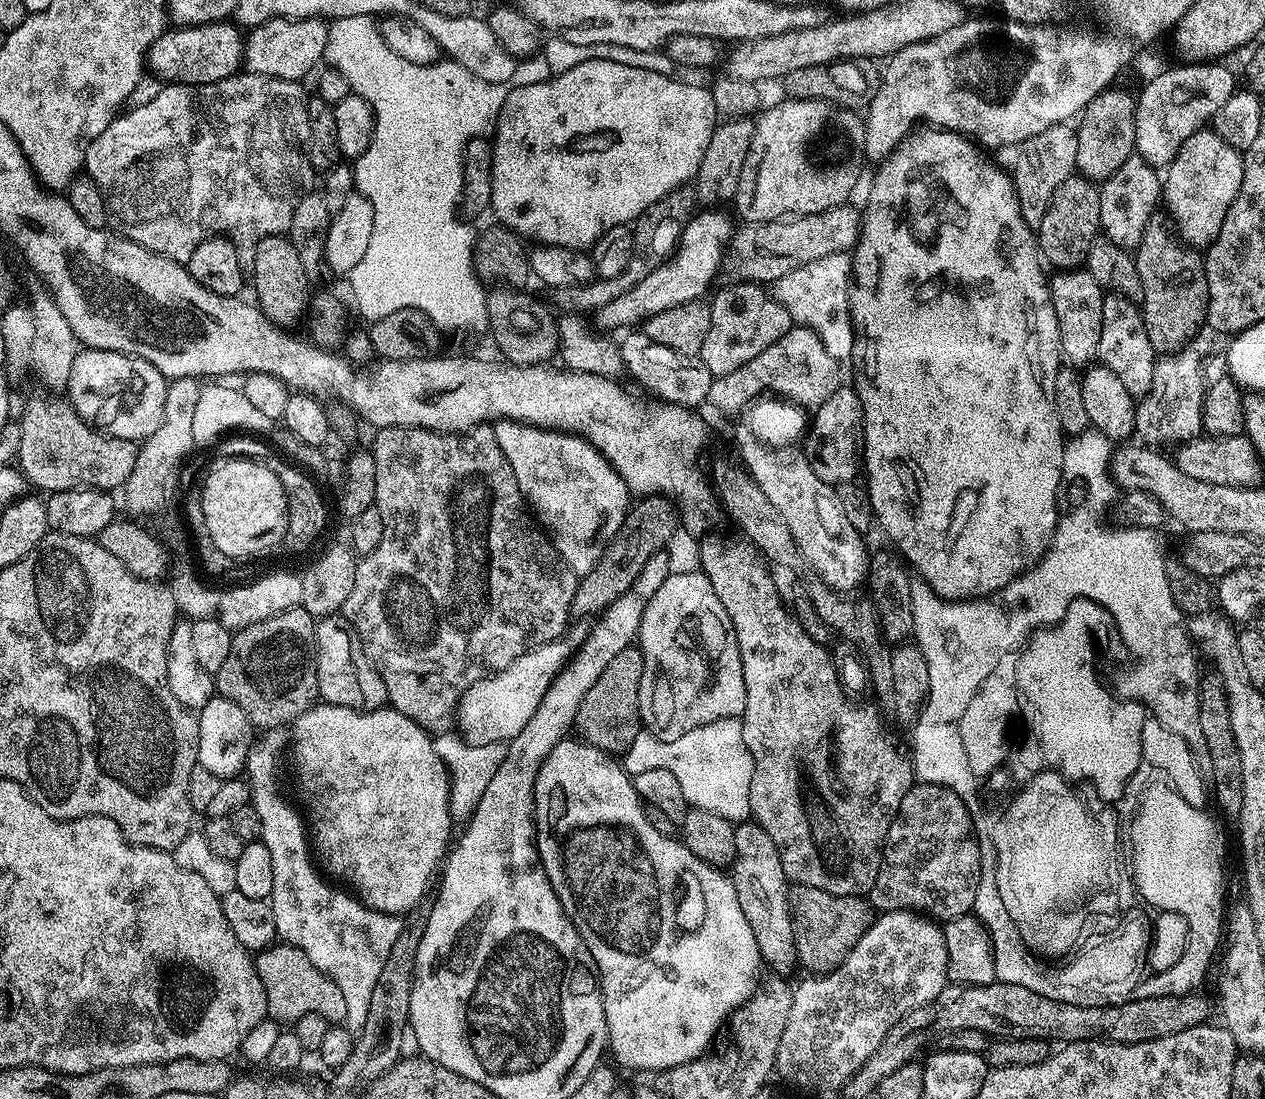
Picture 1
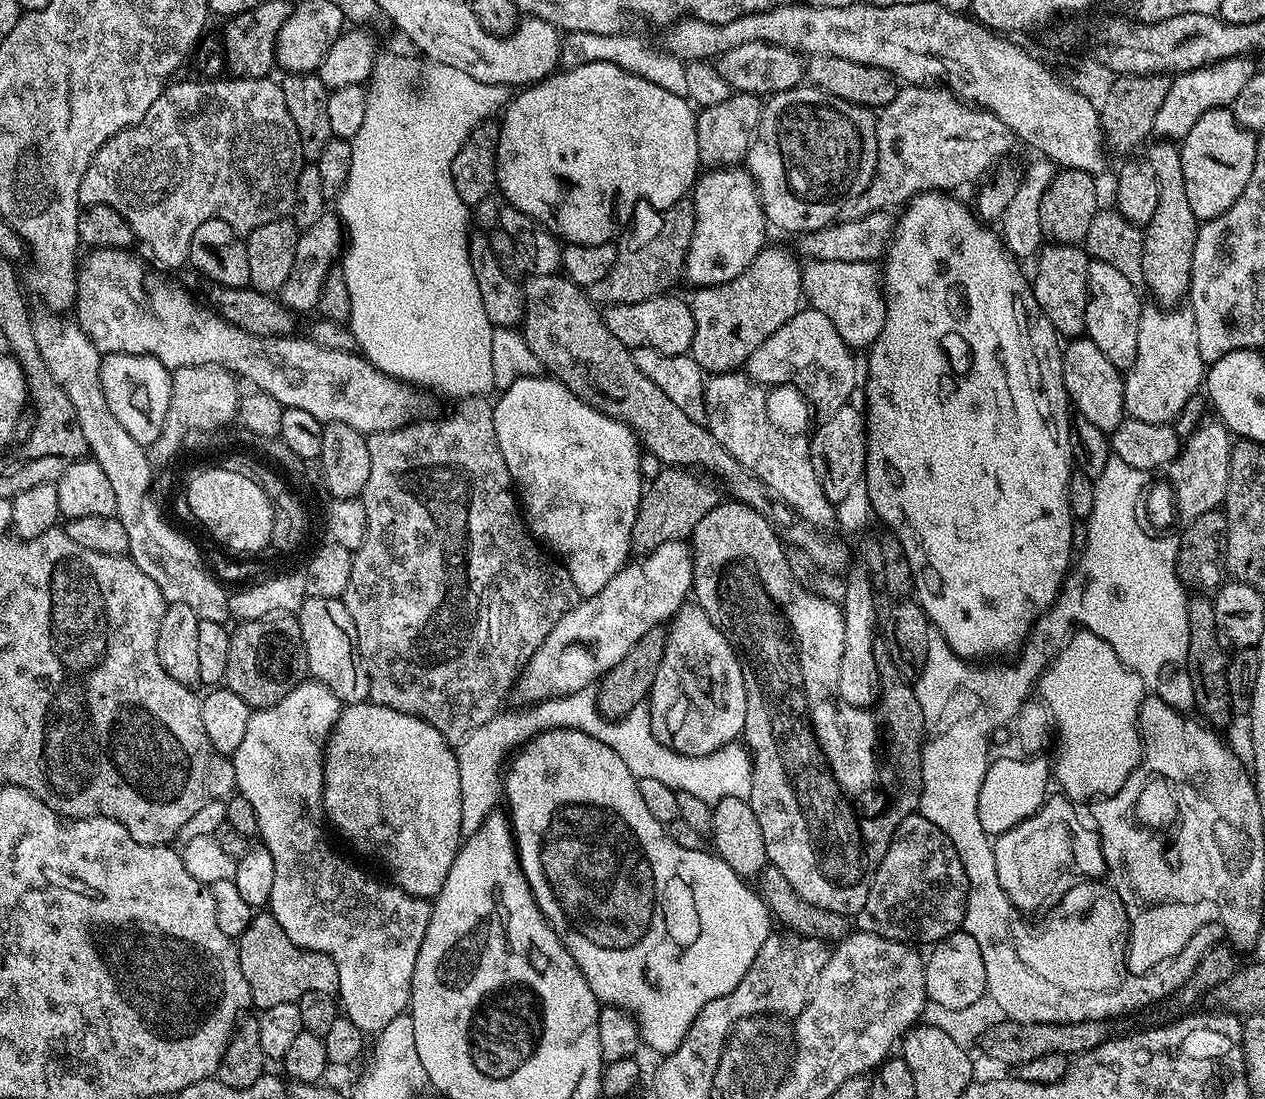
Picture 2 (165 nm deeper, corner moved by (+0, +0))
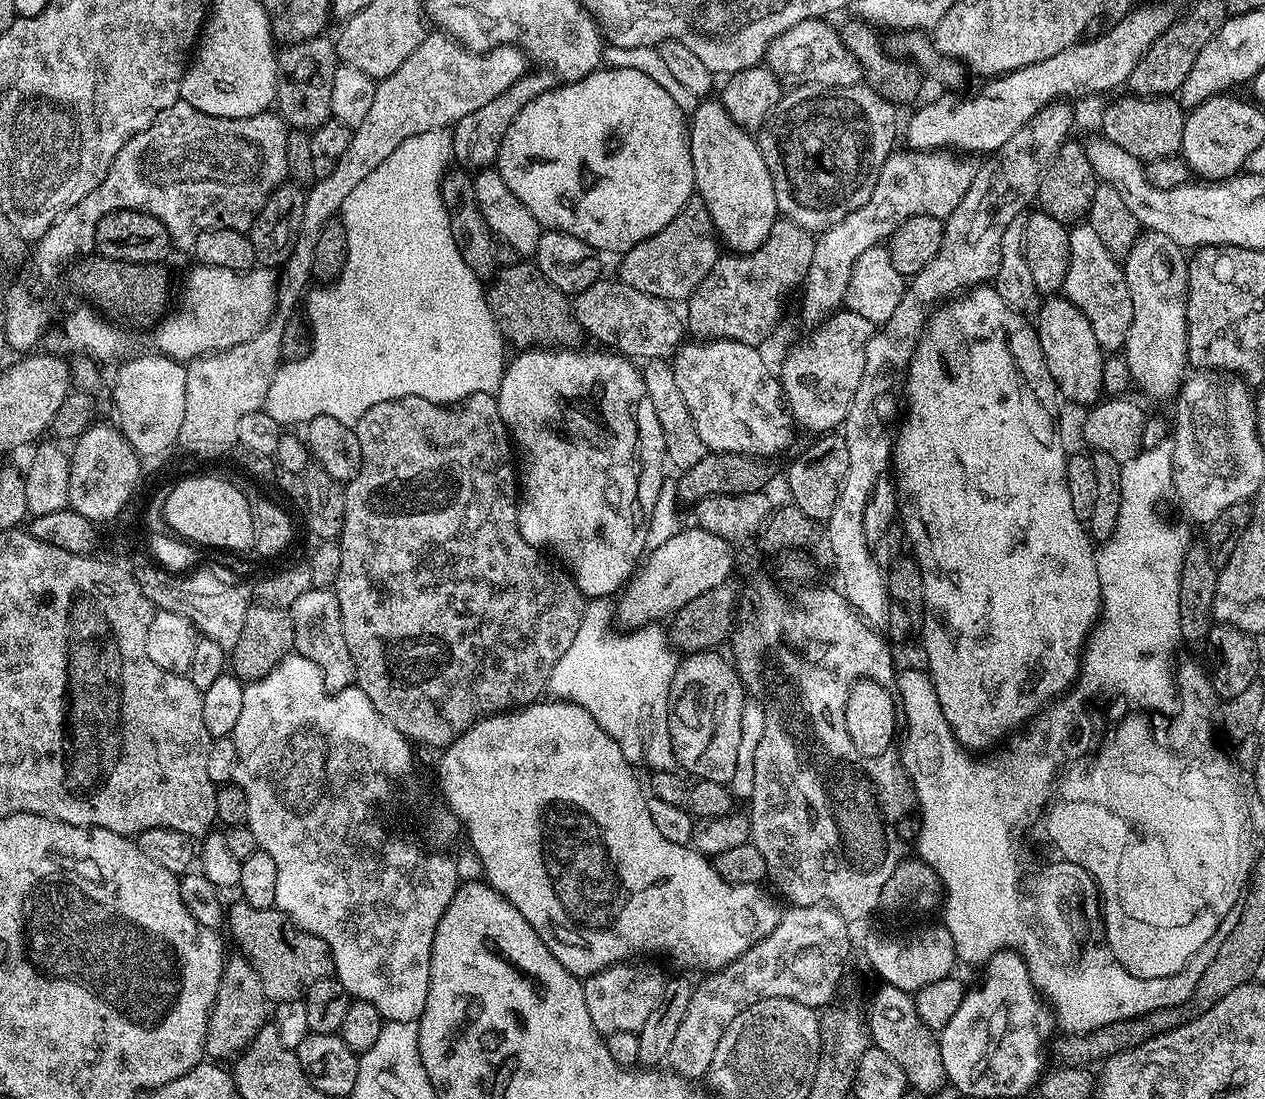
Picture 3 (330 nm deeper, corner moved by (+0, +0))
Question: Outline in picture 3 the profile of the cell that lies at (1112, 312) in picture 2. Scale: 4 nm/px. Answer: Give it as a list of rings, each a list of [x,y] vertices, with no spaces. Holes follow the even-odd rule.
[[[1087,222],[1077,223],[1069,231],[1068,237],[1070,266],[1066,270],[1062,295],[1078,306],[1082,314],[1086,314],[1090,327],[1094,329],[1094,338],[1098,338],[1098,346],[1105,353],[1119,353],[1126,342],[1126,334],[1130,334],[1130,322],[1134,318],[1134,302],[1130,302],[1130,286],[1126,286],[1121,261],[1110,250],[1106,250],[1102,238],[1098,238]]]

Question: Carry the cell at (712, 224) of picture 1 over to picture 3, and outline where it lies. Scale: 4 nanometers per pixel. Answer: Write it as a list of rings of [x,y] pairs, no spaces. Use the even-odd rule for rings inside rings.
[[[704,98],[700,105],[690,113],[690,158],[694,166],[694,192],[702,198],[706,210],[710,210],[710,218],[714,222],[719,239],[729,244],[736,254],[753,252],[766,242],[774,222],[778,219],[776,199],[774,198],[774,182],[770,182],[770,170],[766,170],[766,162],[760,153],[757,137],[751,131],[740,128],[726,114],[719,99]]]

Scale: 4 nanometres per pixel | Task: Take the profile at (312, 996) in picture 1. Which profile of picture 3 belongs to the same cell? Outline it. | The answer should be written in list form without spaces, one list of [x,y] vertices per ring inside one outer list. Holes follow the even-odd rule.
[[[237,902],[233,908],[231,905],[227,909],[226,932],[240,947],[237,948],[239,955],[248,960],[254,970],[258,970],[262,990],[266,990],[266,998],[273,1005],[301,999],[314,982],[333,975],[330,946],[326,946],[322,938],[314,938],[314,934],[297,928],[277,907],[255,908]]]

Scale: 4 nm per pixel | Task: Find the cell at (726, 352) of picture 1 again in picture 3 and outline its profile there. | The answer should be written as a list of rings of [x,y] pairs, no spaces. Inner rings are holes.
[[[778,218],[762,246],[753,252],[743,254],[724,254],[714,262],[710,274],[698,282],[694,294],[686,301],[688,316],[686,312],[686,328],[692,332],[697,341],[707,342],[710,340],[733,340],[753,346],[763,345],[763,340],[776,328],[780,315],[784,312],[784,299],[792,291],[799,289],[804,281],[808,279],[810,270],[810,258],[814,258],[814,246],[816,236],[806,231],[789,220]]]

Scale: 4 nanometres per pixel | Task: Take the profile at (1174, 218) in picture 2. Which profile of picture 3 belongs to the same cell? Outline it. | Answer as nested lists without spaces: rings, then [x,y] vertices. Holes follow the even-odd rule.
[[[1127,94],[1116,100],[1104,112],[1100,124],[1104,127],[1103,139],[1122,146],[1134,158],[1142,162],[1175,156],[1182,146],[1185,109],[1181,108],[1179,99],[1172,96],[1138,96]]]

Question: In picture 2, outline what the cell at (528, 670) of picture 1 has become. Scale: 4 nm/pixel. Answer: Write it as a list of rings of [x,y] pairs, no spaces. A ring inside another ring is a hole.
[[[683,540],[666,542],[658,546],[658,550],[625,564],[621,572],[614,574],[614,578],[610,578],[610,582],[606,582],[606,586],[598,590],[598,594],[583,597],[569,612],[562,614],[562,618],[558,618],[558,626],[554,626],[554,630],[546,634],[546,642],[538,646],[538,650],[516,680],[514,700],[516,696],[517,705],[537,704],[552,696],[565,696],[593,687],[601,676],[618,666],[618,662],[622,662],[626,654],[630,654],[634,642],[638,642],[638,638],[642,638],[646,630],[654,630],[671,621],[676,611],[689,599],[691,592],[692,550]]]

